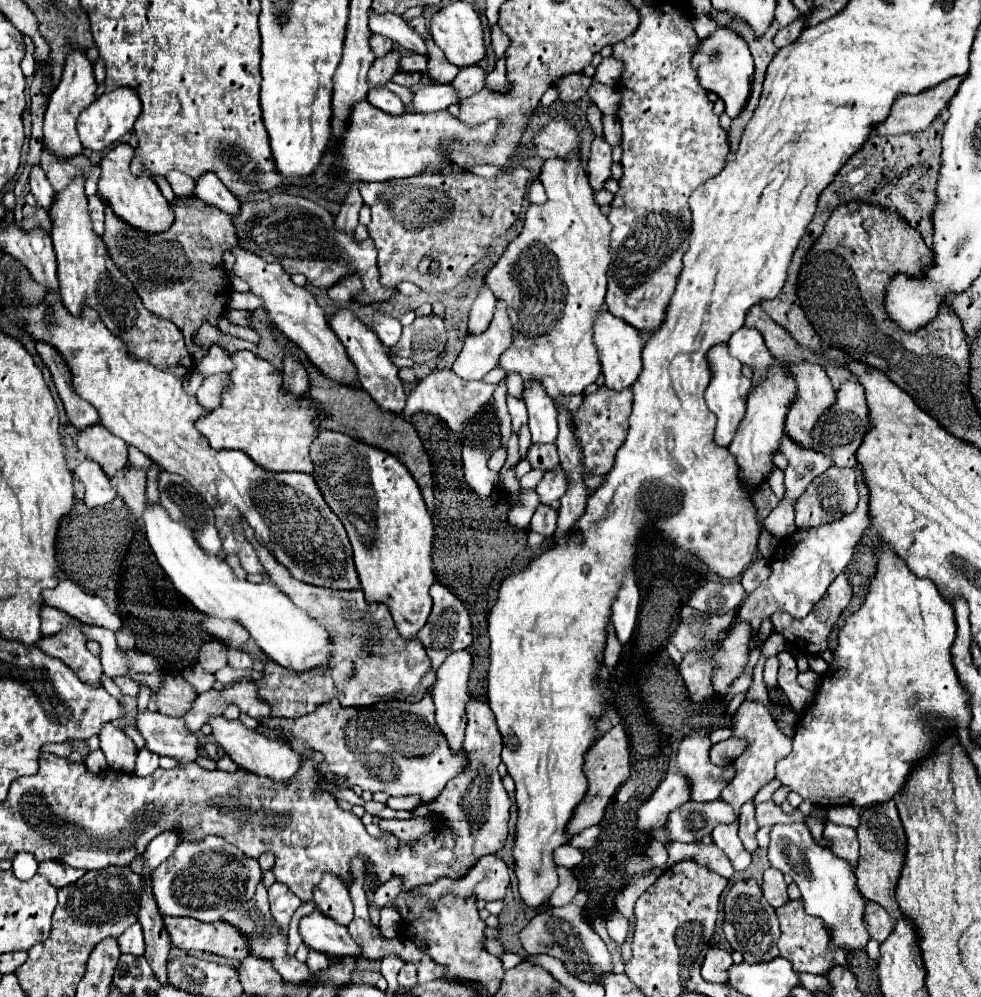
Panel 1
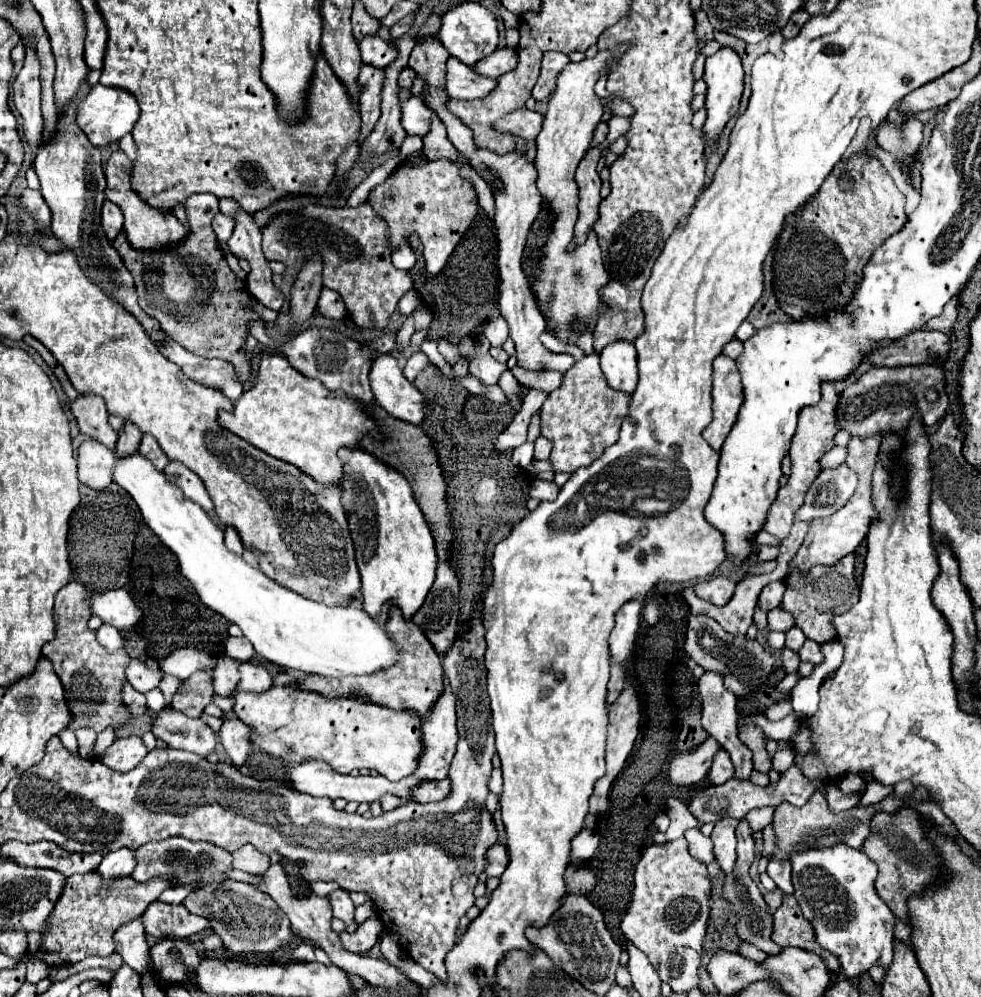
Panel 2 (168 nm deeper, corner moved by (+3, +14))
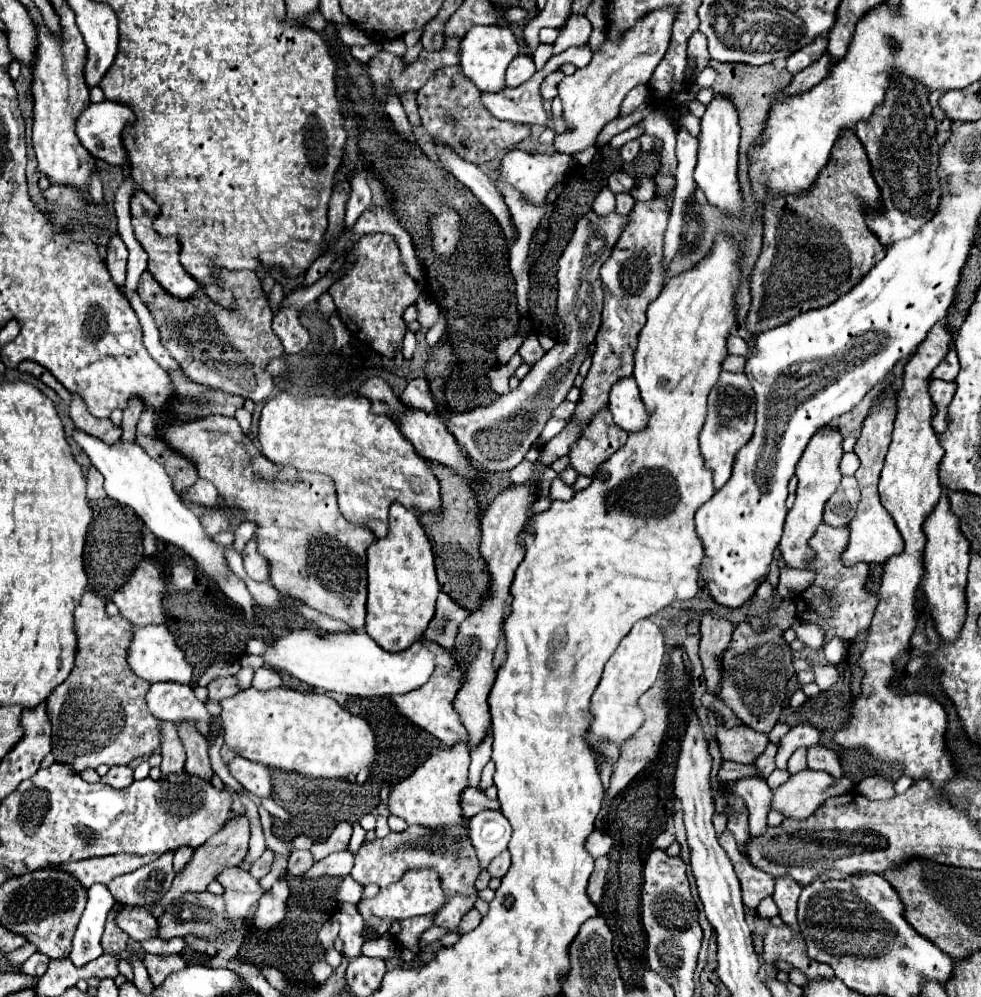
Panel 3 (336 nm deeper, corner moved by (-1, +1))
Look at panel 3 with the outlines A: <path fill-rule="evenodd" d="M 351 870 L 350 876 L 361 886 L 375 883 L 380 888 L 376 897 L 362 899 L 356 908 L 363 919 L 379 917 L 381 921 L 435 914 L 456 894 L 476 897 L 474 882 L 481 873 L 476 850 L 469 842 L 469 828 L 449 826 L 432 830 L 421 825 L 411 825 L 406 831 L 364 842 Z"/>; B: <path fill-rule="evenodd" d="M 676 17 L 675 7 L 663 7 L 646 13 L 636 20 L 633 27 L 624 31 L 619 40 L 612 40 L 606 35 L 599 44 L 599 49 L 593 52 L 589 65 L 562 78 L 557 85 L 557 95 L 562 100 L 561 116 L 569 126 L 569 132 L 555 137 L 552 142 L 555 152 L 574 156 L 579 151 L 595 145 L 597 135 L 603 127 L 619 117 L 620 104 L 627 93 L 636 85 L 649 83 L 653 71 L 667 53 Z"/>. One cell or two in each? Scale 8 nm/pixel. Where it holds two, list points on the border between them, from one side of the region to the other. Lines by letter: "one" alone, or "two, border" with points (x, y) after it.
A: two, border (380, 888), (398, 880), (409, 869), (431, 867), (439, 876), (447, 900)
B: one

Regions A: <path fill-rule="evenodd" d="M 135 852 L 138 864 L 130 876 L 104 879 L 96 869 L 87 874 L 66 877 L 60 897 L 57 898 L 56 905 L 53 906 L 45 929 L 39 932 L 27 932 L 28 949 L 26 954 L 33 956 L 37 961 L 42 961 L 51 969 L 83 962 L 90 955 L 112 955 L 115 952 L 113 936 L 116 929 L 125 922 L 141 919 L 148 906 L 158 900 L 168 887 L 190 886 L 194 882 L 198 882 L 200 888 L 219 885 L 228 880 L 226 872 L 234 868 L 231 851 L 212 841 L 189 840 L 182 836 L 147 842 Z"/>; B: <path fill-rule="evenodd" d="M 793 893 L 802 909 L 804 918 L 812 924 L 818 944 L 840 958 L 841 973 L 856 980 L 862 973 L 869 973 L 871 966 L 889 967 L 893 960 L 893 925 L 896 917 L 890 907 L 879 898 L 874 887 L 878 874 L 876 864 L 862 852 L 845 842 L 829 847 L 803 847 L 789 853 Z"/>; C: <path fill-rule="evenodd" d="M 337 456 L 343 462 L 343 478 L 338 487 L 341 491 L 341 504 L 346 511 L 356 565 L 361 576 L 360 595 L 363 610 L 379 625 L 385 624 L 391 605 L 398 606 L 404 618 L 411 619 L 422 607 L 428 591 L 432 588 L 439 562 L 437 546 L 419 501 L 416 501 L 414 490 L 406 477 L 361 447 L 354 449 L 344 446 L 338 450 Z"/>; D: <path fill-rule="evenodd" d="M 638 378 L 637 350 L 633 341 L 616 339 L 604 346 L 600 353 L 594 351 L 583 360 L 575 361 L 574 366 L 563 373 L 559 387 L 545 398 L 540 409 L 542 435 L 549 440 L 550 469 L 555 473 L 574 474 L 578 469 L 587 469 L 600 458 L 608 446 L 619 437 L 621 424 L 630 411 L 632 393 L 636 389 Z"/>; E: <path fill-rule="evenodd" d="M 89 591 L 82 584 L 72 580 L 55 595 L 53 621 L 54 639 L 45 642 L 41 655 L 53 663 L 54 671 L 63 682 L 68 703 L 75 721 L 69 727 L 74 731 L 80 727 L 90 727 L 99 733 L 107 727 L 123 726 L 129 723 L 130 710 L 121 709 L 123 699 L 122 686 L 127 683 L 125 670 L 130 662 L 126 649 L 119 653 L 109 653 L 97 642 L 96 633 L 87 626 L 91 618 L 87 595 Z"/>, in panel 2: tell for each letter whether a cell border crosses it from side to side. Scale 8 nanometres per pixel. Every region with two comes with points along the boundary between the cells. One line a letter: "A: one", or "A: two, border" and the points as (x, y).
A: two, border (130, 875), (138, 881), (144, 881), (152, 876), (167, 875), (173, 885)
B: one
C: one
D: two, border (599, 353), (599, 366), (607, 383), (615, 389), (631, 393)
E: one

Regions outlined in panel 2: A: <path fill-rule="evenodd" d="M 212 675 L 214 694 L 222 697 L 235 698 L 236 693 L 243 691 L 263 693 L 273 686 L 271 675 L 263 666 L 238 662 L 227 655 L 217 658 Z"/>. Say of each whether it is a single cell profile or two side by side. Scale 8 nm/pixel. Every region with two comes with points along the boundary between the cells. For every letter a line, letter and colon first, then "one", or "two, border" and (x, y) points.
A: two, border (239, 662), (239, 680), (233, 687), (232, 695)

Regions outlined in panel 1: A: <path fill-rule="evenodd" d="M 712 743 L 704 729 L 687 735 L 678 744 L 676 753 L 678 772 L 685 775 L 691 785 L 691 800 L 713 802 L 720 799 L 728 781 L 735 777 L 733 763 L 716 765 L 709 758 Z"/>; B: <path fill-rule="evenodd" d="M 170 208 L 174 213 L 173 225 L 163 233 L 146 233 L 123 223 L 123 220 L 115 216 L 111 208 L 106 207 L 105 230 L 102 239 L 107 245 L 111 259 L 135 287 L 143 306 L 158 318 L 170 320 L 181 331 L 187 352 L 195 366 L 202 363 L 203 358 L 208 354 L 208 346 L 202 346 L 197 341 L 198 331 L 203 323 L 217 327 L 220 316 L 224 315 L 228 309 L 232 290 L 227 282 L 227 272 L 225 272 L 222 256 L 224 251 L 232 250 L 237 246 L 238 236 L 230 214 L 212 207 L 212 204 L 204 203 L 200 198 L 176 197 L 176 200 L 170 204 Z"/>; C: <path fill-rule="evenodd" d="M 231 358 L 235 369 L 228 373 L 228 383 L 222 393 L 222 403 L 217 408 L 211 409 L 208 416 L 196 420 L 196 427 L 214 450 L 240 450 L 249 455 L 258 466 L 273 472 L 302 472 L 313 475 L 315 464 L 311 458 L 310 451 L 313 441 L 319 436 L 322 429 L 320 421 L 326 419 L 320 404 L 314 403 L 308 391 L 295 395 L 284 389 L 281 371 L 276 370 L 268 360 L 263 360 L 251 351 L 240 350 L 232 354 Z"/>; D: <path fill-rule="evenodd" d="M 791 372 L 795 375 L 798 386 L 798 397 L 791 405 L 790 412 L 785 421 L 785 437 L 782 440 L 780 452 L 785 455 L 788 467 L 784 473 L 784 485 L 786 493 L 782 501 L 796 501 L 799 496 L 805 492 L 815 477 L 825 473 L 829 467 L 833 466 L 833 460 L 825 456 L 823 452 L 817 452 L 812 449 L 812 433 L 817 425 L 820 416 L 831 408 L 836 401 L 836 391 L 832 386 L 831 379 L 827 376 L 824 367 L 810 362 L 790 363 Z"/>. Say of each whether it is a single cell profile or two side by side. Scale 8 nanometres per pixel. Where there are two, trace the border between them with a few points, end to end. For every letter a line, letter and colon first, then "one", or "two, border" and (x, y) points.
A: one
B: one
C: one
D: two, border (785, 435), (788, 435), (805, 450), (812, 450)

